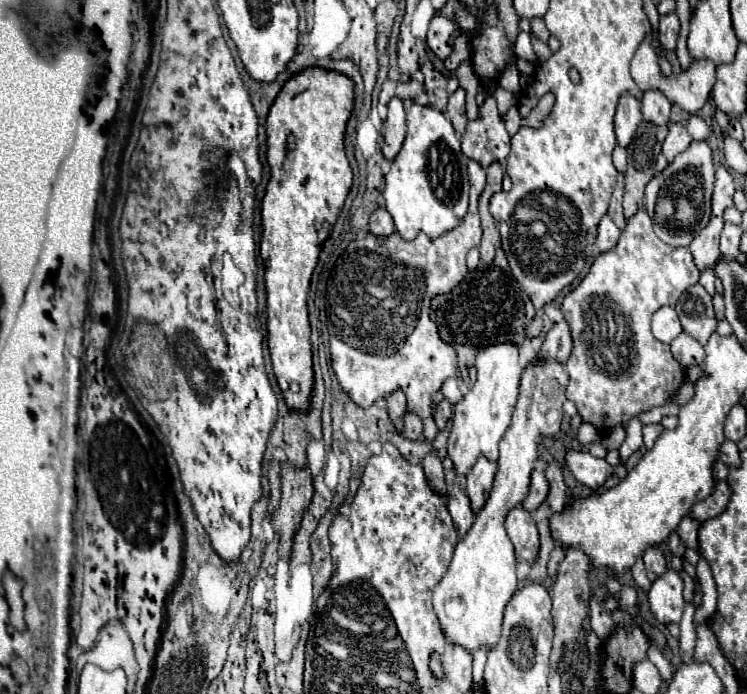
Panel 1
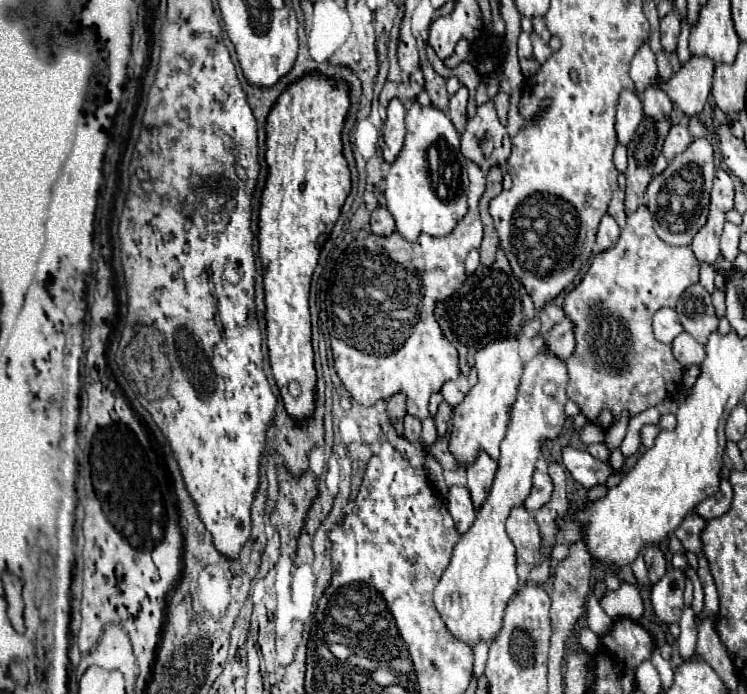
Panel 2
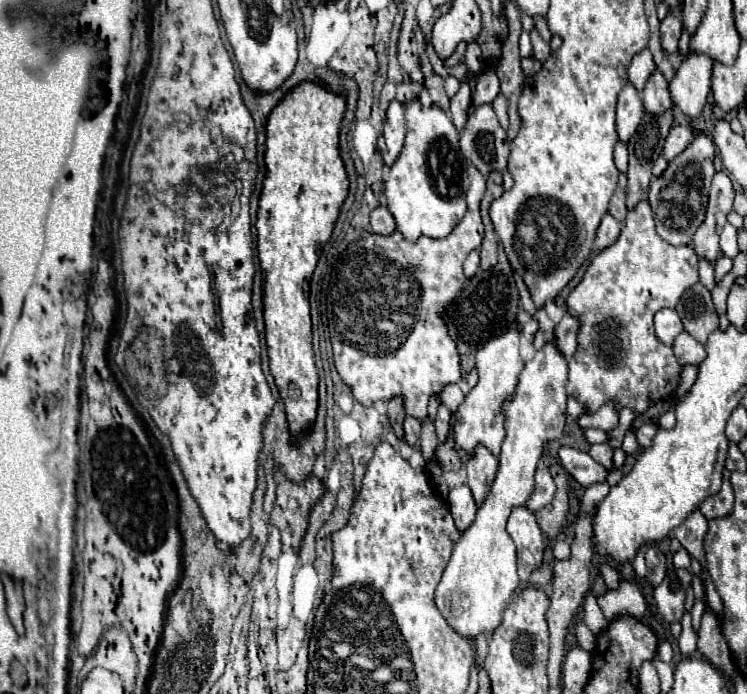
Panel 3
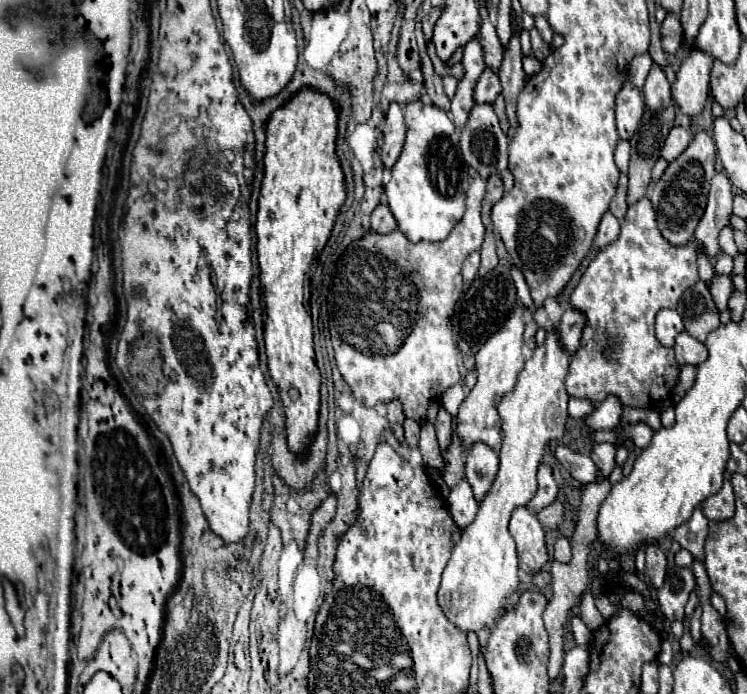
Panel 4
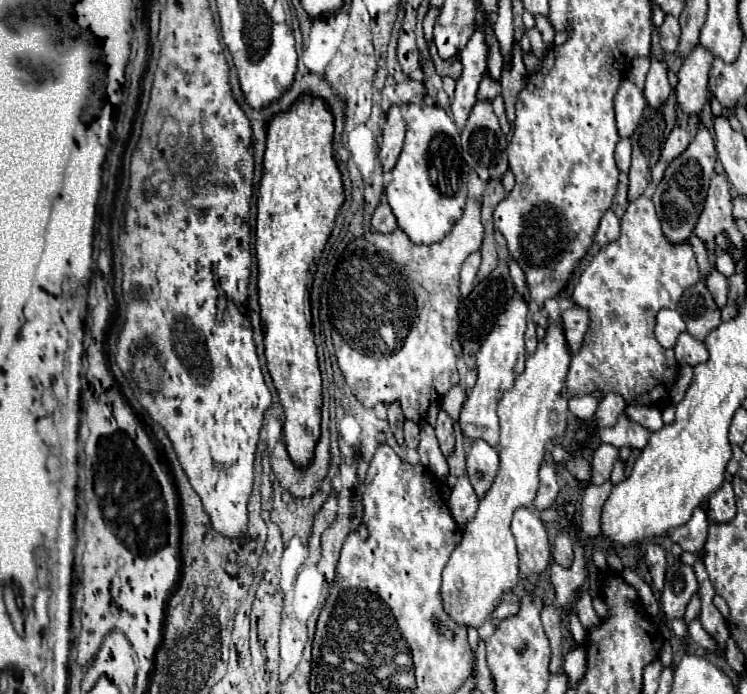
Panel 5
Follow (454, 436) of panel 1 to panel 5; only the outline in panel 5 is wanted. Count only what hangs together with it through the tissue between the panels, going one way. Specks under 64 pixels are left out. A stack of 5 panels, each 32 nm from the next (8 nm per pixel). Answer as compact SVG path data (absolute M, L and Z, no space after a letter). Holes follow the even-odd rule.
M516 294L512 298L512 304L508 304L506 312L500 314L500 320L496 320L496 326L480 346L476 354L476 372L478 380L472 392L468 394L462 410L460 410L460 430L464 438L468 440L486 440L490 446L498 446L498 436L500 436L500 424L496 416L496 406L500 402L500 396L512 388L516 376L524 372L524 330L526 330L526 314L528 314L528 304Z

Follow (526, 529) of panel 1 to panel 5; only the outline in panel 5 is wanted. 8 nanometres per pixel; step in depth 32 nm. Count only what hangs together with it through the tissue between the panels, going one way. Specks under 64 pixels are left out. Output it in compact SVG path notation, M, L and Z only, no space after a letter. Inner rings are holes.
M518 508L510 526L520 558L520 572L526 576L542 574L550 564L550 544L546 528L532 508Z

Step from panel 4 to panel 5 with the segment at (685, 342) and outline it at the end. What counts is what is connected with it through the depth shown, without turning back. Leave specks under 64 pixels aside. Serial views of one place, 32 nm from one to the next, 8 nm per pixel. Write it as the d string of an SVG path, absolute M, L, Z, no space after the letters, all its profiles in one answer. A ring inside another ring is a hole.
M682 332L676 340L676 346L674 346L674 352L676 352L676 360L680 366L696 366L696 364L702 364L704 360L708 360L708 350L704 346L704 342L692 338L688 332Z

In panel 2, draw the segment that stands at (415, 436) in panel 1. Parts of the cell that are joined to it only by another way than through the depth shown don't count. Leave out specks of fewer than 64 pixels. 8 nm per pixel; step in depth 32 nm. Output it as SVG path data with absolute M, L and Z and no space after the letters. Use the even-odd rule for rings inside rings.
M406 414L406 418L404 418L404 438L410 440L410 442L418 442L420 440L420 432L422 432L420 420L416 416Z

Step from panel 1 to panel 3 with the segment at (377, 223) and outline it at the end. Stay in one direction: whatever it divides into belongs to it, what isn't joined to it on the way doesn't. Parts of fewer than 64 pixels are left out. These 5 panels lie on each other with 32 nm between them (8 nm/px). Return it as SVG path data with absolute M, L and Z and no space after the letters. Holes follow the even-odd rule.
M386 206L374 208L374 212L370 214L370 224L372 224L372 232L384 234L384 236L392 234L396 230L396 220Z

